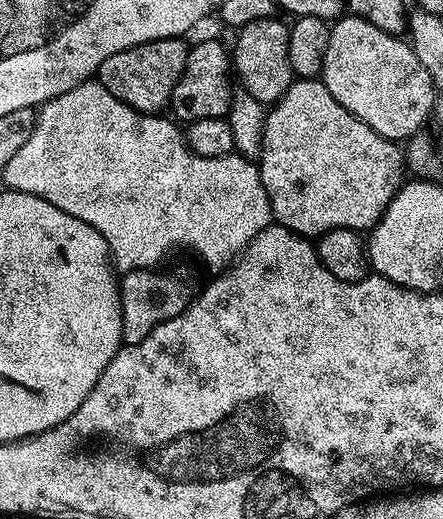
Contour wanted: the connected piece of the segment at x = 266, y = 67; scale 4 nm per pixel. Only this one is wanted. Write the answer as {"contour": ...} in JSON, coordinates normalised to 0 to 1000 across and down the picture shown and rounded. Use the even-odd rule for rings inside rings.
{"contour":[[[634,35],[569,40],[569,48],[551,48],[537,62],[537,77],[524,83],[524,129],[533,139],[535,158],[544,173],[569,179],[578,195],[594,202],[616,202],[650,179],[668,150],[659,125],[650,118],[652,50],[632,40]]]}

